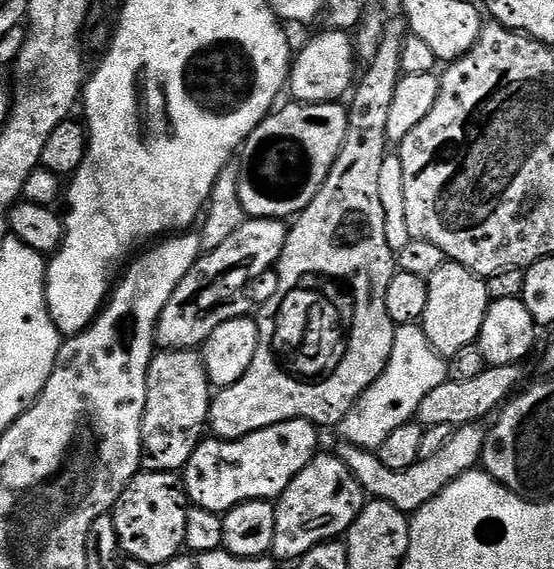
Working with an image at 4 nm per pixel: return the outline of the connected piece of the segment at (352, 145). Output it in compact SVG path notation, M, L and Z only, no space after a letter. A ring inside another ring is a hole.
M388 18L383 29L381 41L377 45L377 53L366 64L367 72L364 75L362 72L361 81L354 84L353 94L350 96L350 99L352 98L351 103L349 102L349 106L347 107L348 132L345 134L344 144L341 146L341 151L337 154L337 159L334 161L332 168L329 169L328 176L325 177L320 191L313 197L313 201L309 203L308 207L296 215L290 224L287 232L287 240L277 264L279 284L276 285L275 292L264 301L259 315L257 314L259 340L257 341L257 353L253 353L253 365L249 365L249 369L245 373L245 377L241 377L241 381L222 388L212 398L211 411L207 415L207 421L210 434L216 439L240 439L249 433L257 433L261 429L272 427L278 423L284 423L290 419L304 419L323 429L326 429L326 427L334 428L343 420L345 413L349 413L349 409L361 397L361 393L365 393L365 389L369 385L373 385L373 381L377 381L377 377L381 377L381 373L389 361L389 353L393 351L393 337L395 336L397 324L387 315L385 293L387 292L389 281L397 273L397 255L396 252L391 250L385 237L385 213L381 209L381 195L377 193L377 180L381 177L383 159L389 154L389 147L385 142L387 110L393 101L393 93L397 93L397 85L403 75L403 70L401 69L401 49L408 34L406 22L402 18Z

